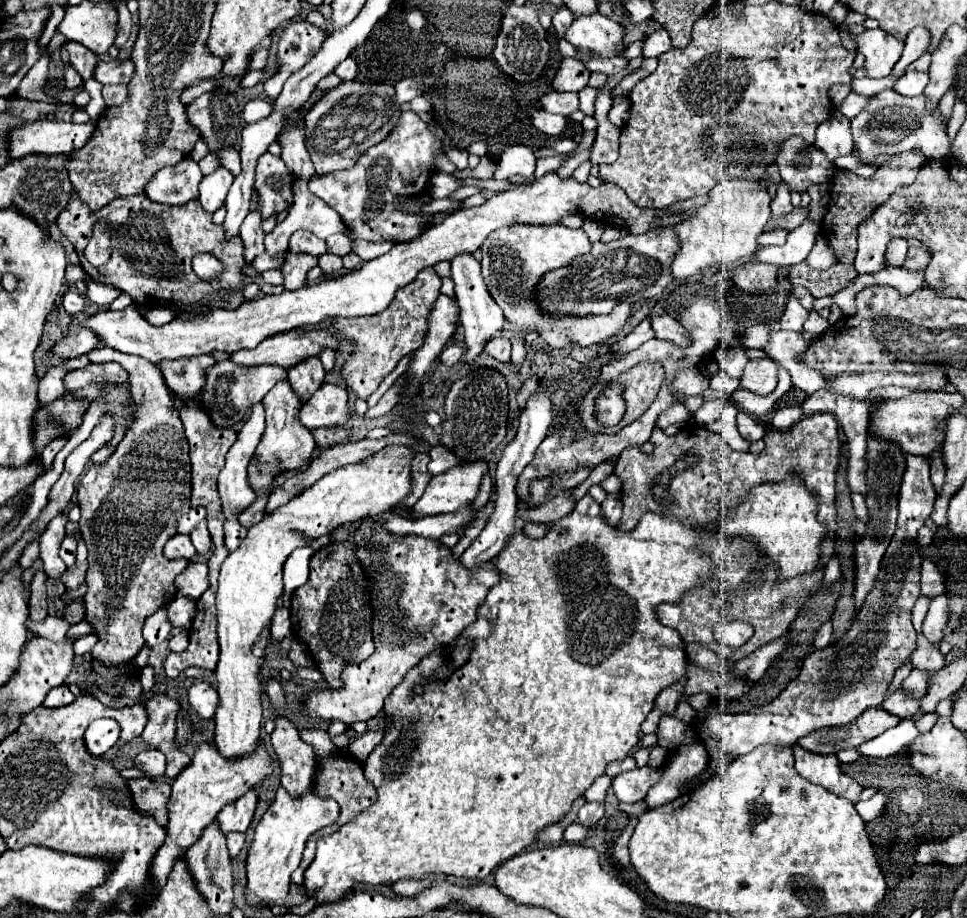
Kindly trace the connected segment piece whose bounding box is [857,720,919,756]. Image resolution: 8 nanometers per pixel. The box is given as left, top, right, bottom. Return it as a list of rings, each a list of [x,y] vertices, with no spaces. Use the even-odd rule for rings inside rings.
[[[901,720],[895,728],[889,728],[885,734],[865,742],[857,750],[863,756],[891,756],[907,750],[907,746],[911,746],[911,742],[915,742],[917,736],[919,730],[915,728],[915,724],[911,720]]]

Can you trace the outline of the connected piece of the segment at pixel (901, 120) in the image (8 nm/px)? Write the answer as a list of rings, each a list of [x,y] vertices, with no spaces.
[[[885,90],[873,96],[867,108],[851,120],[851,130],[855,148],[859,150],[861,160],[867,164],[879,154],[901,154],[909,152],[911,148],[923,150],[927,158],[947,158],[947,154],[951,154],[947,124],[939,112],[939,106],[927,112],[927,100],[923,96],[907,98],[903,94],[899,96],[895,90]]]

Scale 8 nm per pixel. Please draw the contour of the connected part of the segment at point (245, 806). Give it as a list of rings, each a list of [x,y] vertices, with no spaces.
[[[249,790],[247,794],[243,794],[239,800],[231,802],[231,806],[225,806],[219,812],[219,826],[221,830],[227,832],[245,832],[253,820],[255,808],[259,804],[257,798],[257,790]]]

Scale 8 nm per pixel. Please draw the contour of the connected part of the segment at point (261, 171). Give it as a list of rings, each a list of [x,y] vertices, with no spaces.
[[[265,152],[259,156],[257,170],[255,170],[255,188],[261,194],[261,212],[269,218],[275,212],[281,212],[287,202],[293,202],[291,194],[291,174],[285,168],[283,160]]]

